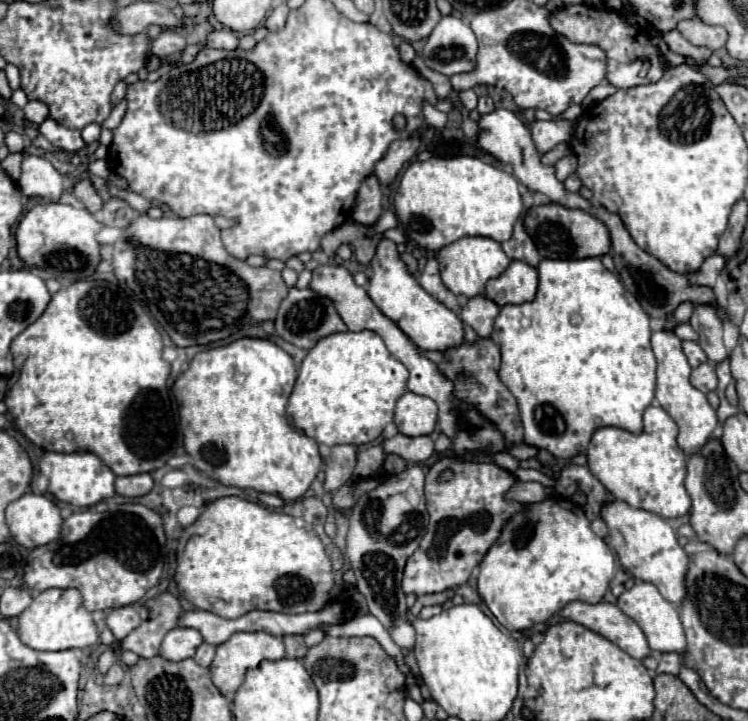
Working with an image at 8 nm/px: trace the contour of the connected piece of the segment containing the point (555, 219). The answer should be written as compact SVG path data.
M559 203L539 205L527 211L525 227L531 239L535 241L541 257L545 259L587 259L603 257L611 251L609 229L605 227L605 223L581 209L567 209Z

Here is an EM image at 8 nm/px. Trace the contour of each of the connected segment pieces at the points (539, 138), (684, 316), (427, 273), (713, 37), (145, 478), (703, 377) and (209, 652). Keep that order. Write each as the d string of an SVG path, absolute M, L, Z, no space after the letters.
M551 119L551 121L535 121L531 127L533 143L539 155L545 155L555 145L569 141L573 135L573 123L565 119Z
M691 301L681 303L681 305L675 309L675 313L673 313L673 323L683 323L683 321L689 321L691 313L693 313L693 303L691 303Z
M429 257L427 259L427 265L419 277L419 285L431 295L435 297L437 301L441 301L445 307L449 309L457 309L457 297L451 295L451 291L443 285L441 277L439 277L439 265L437 265L437 259L435 257Z
M687 19L681 21L677 25L677 31L691 41L693 45L703 45L709 47L711 51L721 49L727 43L727 31L723 27L715 27L715 25L705 25L701 23L701 19Z
M149 473L145 475L131 475L131 477L117 477L115 491L123 497L141 497L147 495L153 487L153 479Z
M703 363L701 367L695 367L691 373L691 385L699 389L701 393L709 393L717 387L717 375L715 367L711 363Z
M201 643L201 647L197 647L197 653L195 653L195 661L201 665L201 667L209 667L211 661L215 657L215 647L209 645L209 643Z

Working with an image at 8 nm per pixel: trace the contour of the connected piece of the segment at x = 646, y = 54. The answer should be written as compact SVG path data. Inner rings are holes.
M567 5L563 9L557 9L555 13L551 13L551 27L565 35L569 41L573 43L593 43L599 45L607 51L607 79L609 83L613 83L615 87L637 87L637 85L647 85L647 83L655 83L663 77L663 69L665 63L661 59L661 55L655 51L655 47L651 45L649 37L639 31L635 25L631 25L625 15L617 13L617 11L609 11L607 7L595 9L589 5ZM643 59L647 59L651 63L651 69L647 73L647 77L639 77Z

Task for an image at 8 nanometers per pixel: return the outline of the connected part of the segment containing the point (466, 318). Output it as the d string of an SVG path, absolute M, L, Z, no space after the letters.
M477 295L467 301L467 305L461 309L461 319L465 325L473 327L479 337L489 337L493 333L495 317L499 315L499 305L487 299L485 295Z

